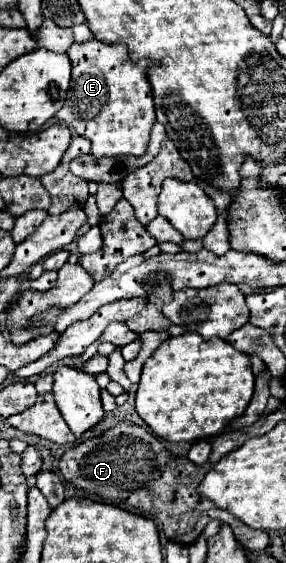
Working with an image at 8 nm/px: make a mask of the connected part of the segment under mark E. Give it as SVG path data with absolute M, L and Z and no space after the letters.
M89 39L73 43L67 51L73 71L71 87L65 105L57 111L57 119L73 133L91 139L95 157L115 155L143 155L149 141L149 131L155 123L153 95L147 81L147 59L133 63L123 43L101 43Z

